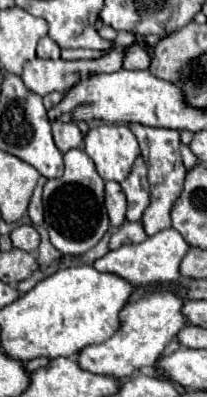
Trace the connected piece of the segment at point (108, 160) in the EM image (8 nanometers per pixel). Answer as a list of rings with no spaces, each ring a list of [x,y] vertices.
[[[98,124],[84,136],[84,150],[92,158],[98,174],[104,180],[122,182],[134,160],[140,154],[140,146],[126,124]]]

